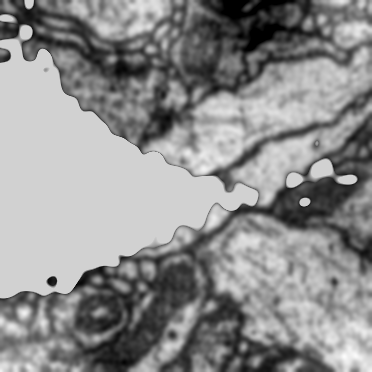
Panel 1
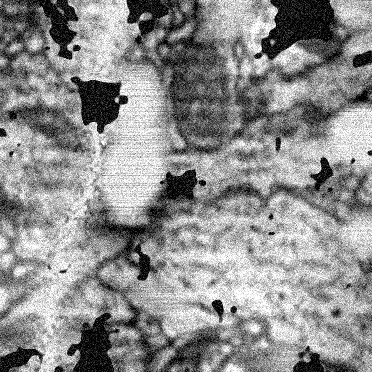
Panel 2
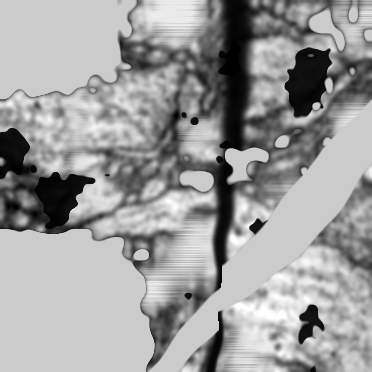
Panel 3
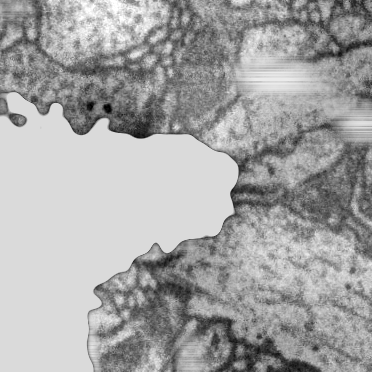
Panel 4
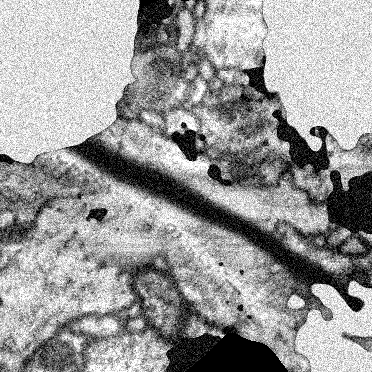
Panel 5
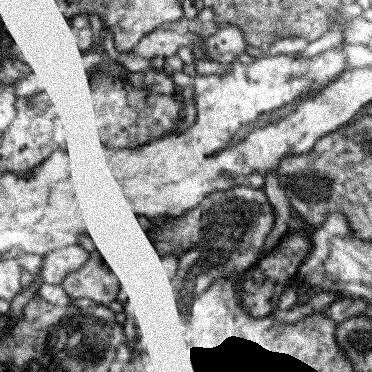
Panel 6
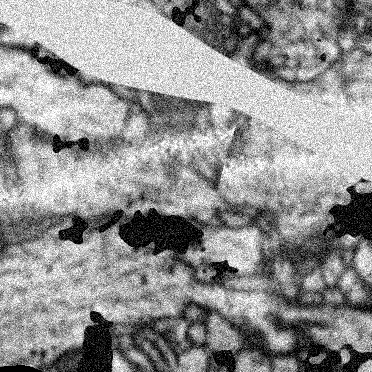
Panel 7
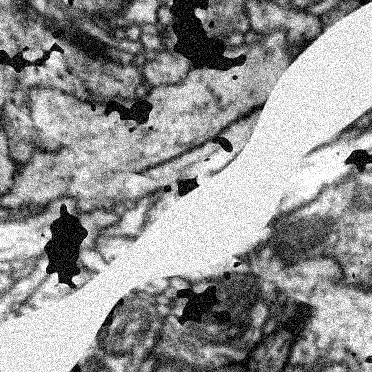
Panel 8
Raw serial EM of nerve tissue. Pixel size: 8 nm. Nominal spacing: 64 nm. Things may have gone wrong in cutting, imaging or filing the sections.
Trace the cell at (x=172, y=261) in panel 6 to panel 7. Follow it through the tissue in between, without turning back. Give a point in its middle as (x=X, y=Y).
(x=196, y=335)

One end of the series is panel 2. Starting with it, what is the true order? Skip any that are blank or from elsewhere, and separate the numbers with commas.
2, 7, 4, 3, 1, 5, 8, 6

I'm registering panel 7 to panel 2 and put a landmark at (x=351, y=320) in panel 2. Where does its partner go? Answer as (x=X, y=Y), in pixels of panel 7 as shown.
(x=11, y=328)

